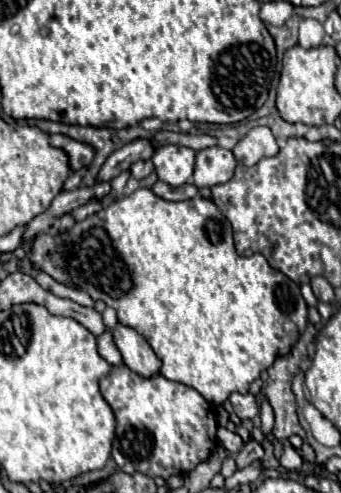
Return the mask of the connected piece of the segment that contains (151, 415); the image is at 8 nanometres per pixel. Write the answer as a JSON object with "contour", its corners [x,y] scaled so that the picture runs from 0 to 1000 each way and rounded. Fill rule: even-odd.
{"contour":[[[367,738],[337,742],[320,763],[296,767],[296,799],[320,815],[320,824],[337,836],[343,848],[343,892],[331,897],[331,933],[349,945],[349,953],[390,961],[413,957],[425,966],[537,966],[560,957],[578,941],[601,937],[625,909],[636,905],[636,848],[630,848],[630,828],[566,787],[531,779],[531,775],[501,775],[478,767],[472,759],[419,767],[402,755],[378,751]]]}

